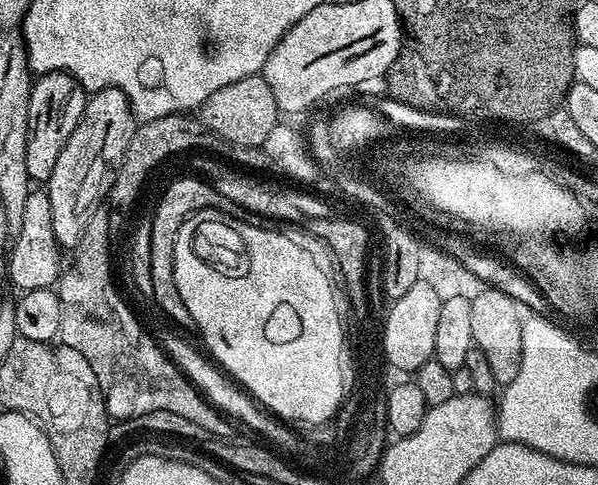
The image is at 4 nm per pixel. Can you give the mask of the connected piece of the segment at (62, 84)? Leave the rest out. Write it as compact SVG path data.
M65 71L42 74L34 81L28 102L26 157L27 172L32 181L48 181L59 152L63 150L67 138L71 136L78 120L82 118L83 108L87 102L87 91Z

